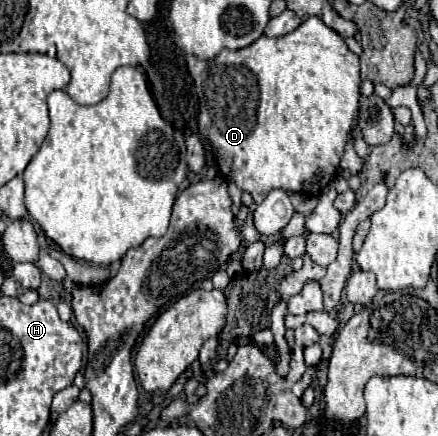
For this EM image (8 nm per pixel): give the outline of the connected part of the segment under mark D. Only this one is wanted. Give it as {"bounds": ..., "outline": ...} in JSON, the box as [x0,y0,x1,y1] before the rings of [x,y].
{"bounds":[187,16,359,204],"outline":[[[309,16],[307,20],[301,22],[301,26],[297,30],[293,30],[291,34],[279,36],[279,38],[267,38],[261,36],[257,42],[253,42],[249,48],[241,48],[237,52],[229,52],[223,50],[213,62],[205,62],[205,60],[197,60],[195,56],[187,56],[187,66],[189,66],[189,74],[195,82],[195,92],[199,96],[199,132],[211,142],[215,158],[217,158],[217,166],[219,166],[219,174],[225,180],[231,180],[237,184],[237,188],[241,192],[249,192],[255,200],[255,204],[261,204],[265,200],[265,196],[275,190],[281,188],[287,194],[313,194],[317,196],[331,180],[337,178],[339,174],[339,162],[343,156],[343,148],[349,140],[351,130],[357,124],[357,110],[359,110],[359,56],[355,56],[343,42],[341,36],[337,36],[337,32],[333,32],[331,28],[327,28],[317,16]]]}

